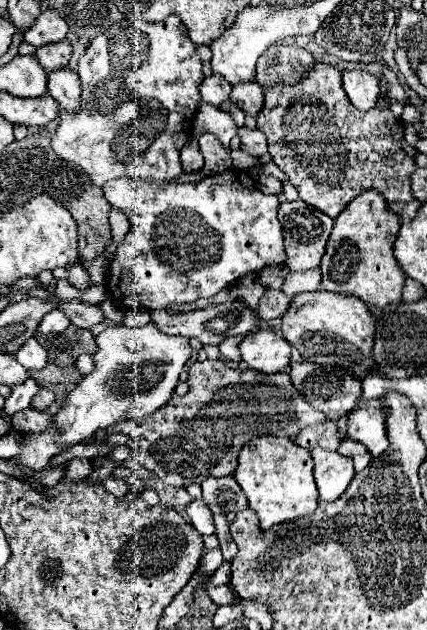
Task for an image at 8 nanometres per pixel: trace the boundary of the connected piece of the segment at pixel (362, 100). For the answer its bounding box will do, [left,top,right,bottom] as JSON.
[343,71,379,111]

